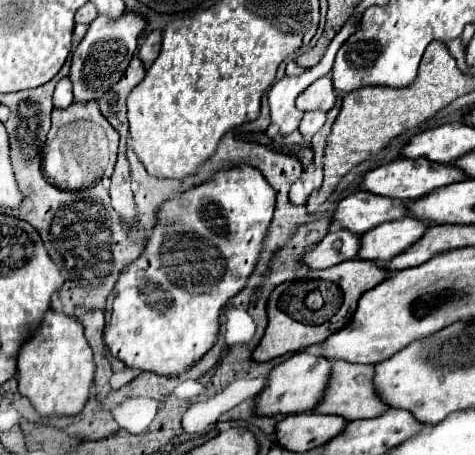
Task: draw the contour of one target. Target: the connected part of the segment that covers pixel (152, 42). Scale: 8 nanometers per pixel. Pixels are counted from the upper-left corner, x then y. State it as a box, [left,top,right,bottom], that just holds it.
[139,30,161,68]

